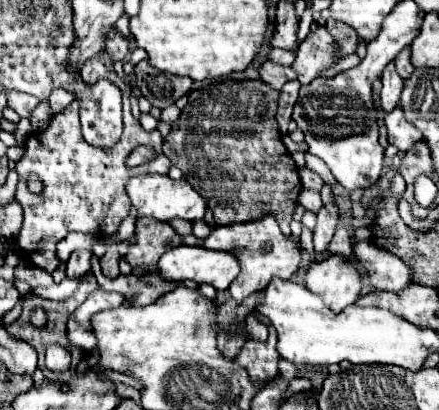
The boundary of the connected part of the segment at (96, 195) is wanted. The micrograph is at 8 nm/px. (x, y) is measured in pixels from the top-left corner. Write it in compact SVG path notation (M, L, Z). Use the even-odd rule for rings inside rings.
M98 53L92 57L92 61L86 61L82 67L82 75L92 77L96 81L98 77L112 79L114 85L124 93L124 133L120 141L114 147L92 147L84 141L78 121L78 103L74 101L68 105L62 113L54 115L48 129L42 133L34 133L26 141L26 153L16 163L16 173L20 175L16 199L20 201L24 209L24 225L20 229L20 235L16 237L16 243L26 253L26 257L40 269L52 273L60 261L56 257L56 243L62 241L70 231L90 233L90 235L102 235L110 237L118 231L118 225L124 217L128 217L130 201L126 195L126 183L130 179L130 171L126 167L126 157L138 147L146 145L156 151L156 157L144 165L139 166L140 174L159 173L166 175L170 169L170 159L162 153L162 135L158 131L144 131L138 123L138 119L130 113L130 85L122 83L118 75L114 73L114 65L110 61L110 55ZM28 173L36 173L44 181L44 191L34 195L26 187Z

